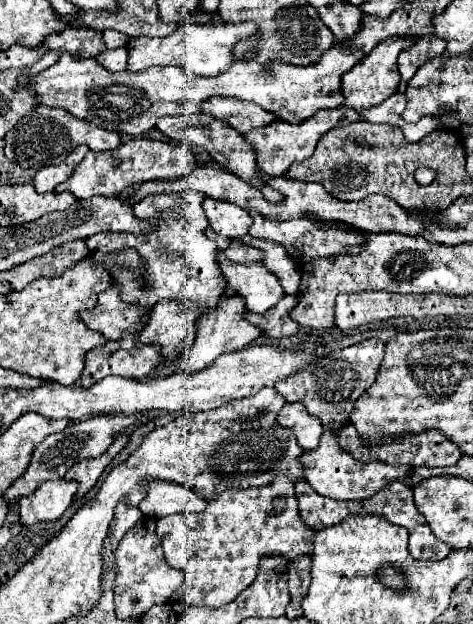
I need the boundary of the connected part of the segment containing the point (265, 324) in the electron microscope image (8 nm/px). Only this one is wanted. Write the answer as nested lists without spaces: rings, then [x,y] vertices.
[[[285,295],[275,307],[271,307],[267,313],[263,315],[255,315],[255,313],[247,313],[245,317],[263,329],[263,335],[273,339],[273,341],[279,341],[279,339],[285,339],[285,337],[291,337],[297,333],[299,325],[295,321],[291,321],[289,317],[289,311],[293,309],[295,305],[295,295]]]

